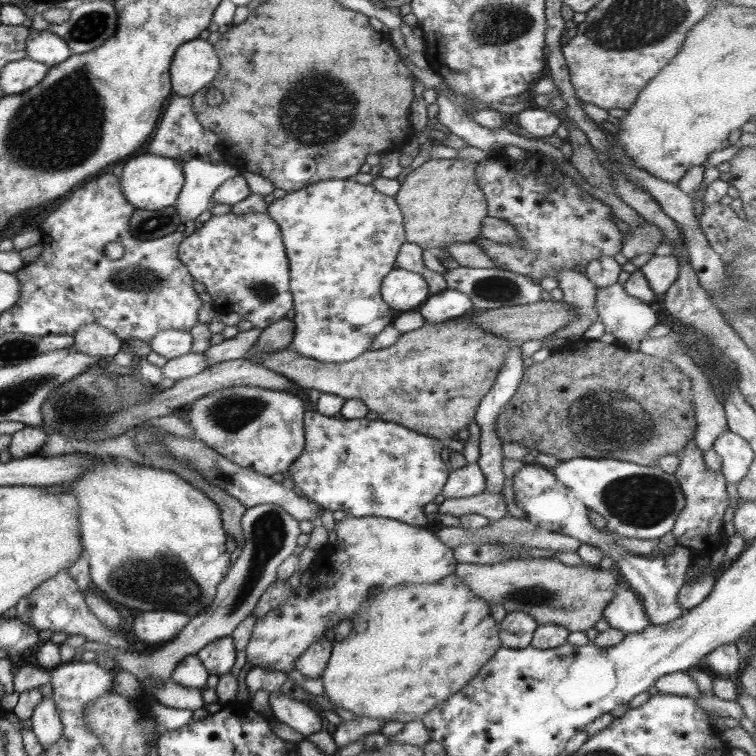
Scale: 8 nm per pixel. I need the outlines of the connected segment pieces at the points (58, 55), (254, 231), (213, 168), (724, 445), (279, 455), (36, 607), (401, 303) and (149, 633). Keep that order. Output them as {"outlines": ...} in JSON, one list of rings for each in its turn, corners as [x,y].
{"outlines":[[[[51,30],[30,31],[25,41],[26,57],[48,67],[67,60],[72,55],[67,43]]],[[[229,212],[228,214],[223,214],[222,216],[211,215],[211,218],[203,222],[203,226],[201,226],[201,228],[195,229],[193,233],[184,238],[184,240],[179,244],[177,255],[182,266],[185,266],[190,276],[197,282],[203,284],[207,294],[209,294],[209,296],[211,296],[214,300],[212,304],[215,308],[215,312],[217,312],[219,316],[234,312],[235,314],[238,314],[241,319],[247,320],[253,327],[263,330],[269,327],[272,323],[289,316],[291,313],[292,294],[290,293],[288,285],[289,271],[287,256],[285,255],[285,248],[283,247],[281,241],[279,228],[266,213],[248,213],[237,215]]],[[[193,157],[181,165],[184,182],[174,202],[174,208],[182,223],[193,221],[201,212],[209,210],[211,197],[220,184],[241,174],[240,170],[227,162],[205,162],[199,157]]],[[[727,430],[715,438],[712,449],[721,459],[720,474],[736,486],[747,474],[749,464],[755,457],[751,447],[741,436]]],[[[231,386],[210,392],[183,408],[186,414],[183,426],[189,425],[190,430],[193,430],[203,444],[236,466],[254,470],[257,474],[268,477],[277,472],[283,474],[303,450],[302,418],[305,406],[303,400],[299,400],[295,394],[291,396],[291,394],[273,392],[271,389],[255,386]]],[[[58,570],[55,576],[43,580],[38,588],[20,600],[14,609],[16,610],[15,619],[32,626],[37,631],[65,632],[68,636],[81,634],[85,640],[108,644],[119,652],[135,652],[131,649],[133,644],[129,645],[125,639],[125,632],[105,628],[105,625],[95,618],[95,615],[87,608],[82,592],[77,589],[75,581],[69,577],[67,570]]],[[[391,269],[381,279],[380,297],[391,310],[400,313],[417,310],[429,294],[423,278],[413,272]]],[[[173,611],[141,612],[131,624],[133,634],[143,642],[170,641],[190,619],[186,614]]]]}

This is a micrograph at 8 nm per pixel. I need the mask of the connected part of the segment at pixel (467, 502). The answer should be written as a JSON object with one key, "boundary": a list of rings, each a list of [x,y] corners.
{"boundary":[[[484,491],[469,497],[443,499],[437,505],[436,512],[456,517],[475,513],[484,516],[489,522],[508,515],[501,493]]]}

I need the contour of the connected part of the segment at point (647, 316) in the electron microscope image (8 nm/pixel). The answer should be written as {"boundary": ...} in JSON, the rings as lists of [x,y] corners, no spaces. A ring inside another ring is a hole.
{"boundary":[[[612,284],[605,288],[596,289],[596,297],[594,300],[594,309],[597,318],[605,327],[605,333],[614,336],[616,342],[623,344],[629,342],[640,342],[645,333],[657,324],[657,313],[650,305],[629,296],[621,284]]]}

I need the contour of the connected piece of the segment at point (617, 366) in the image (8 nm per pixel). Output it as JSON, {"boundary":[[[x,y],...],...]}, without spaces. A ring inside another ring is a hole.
{"boundary":[[[577,338],[573,341],[566,341],[566,343],[555,352],[551,352],[546,360],[540,363],[534,363],[524,369],[521,382],[515,391],[515,394],[510,398],[510,402],[505,404],[498,414],[495,422],[495,430],[498,439],[501,442],[514,442],[524,446],[527,449],[534,448],[541,454],[551,454],[555,456],[557,461],[569,460],[569,458],[577,458],[577,456],[583,456],[583,458],[605,458],[603,454],[607,452],[613,460],[619,460],[623,462],[632,462],[632,464],[640,466],[656,467],[658,458],[661,456],[675,455],[680,450],[683,450],[688,442],[693,439],[693,433],[696,427],[694,419],[693,405],[692,405],[692,392],[691,384],[687,375],[681,373],[681,371],[669,360],[663,360],[661,358],[655,358],[647,356],[639,351],[631,351],[625,347],[617,346],[616,343],[603,343],[598,340],[590,340],[585,338]]]}

